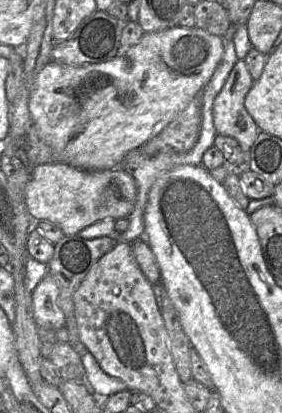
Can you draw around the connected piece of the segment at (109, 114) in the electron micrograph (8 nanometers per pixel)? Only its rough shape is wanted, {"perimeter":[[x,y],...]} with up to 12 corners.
{"perimeter":[[178,25],[50,61],[32,122],[58,162],[117,168],[202,92],[223,38]]}

